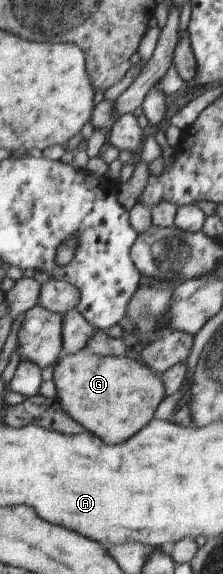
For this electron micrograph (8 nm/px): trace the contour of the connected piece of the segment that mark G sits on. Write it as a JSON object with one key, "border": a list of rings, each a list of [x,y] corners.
{"border":[[[87,348],[75,354],[61,354],[56,366],[52,368],[51,380],[56,390],[56,398],[62,410],[70,414],[84,430],[104,438],[104,442],[120,444],[128,440],[132,434],[137,434],[156,410],[158,402],[164,398],[164,386],[159,375],[154,374],[140,360],[132,360],[124,356],[103,356],[89,351]]]}

